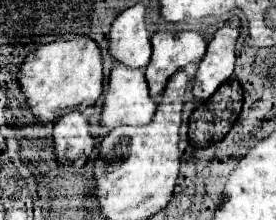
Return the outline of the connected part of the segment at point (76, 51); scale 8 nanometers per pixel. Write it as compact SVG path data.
M88 35L72 37L72 39L56 39L52 43L40 45L32 51L18 73L20 87L28 97L28 105L32 113L42 123L54 123L64 111L70 111L80 105L94 105L102 95L102 51L94 39Z

